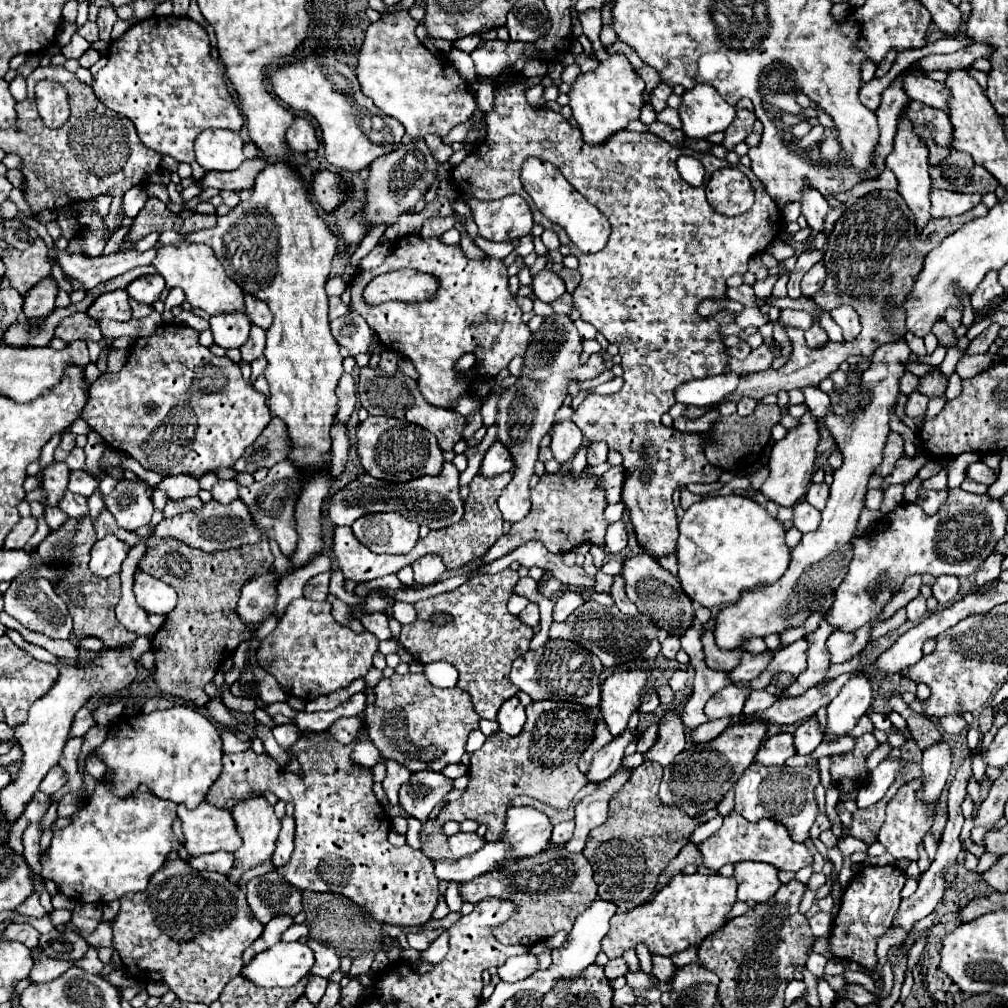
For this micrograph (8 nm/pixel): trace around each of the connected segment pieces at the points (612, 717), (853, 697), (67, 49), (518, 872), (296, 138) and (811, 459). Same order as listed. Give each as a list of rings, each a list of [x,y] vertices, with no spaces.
[[[641,666],[615,670],[605,678],[601,686],[601,714],[613,736],[621,734],[627,728],[627,722],[641,704],[641,692],[647,684],[649,672]]]
[[[869,674],[851,678],[849,684],[831,700],[827,706],[827,726],[825,742],[835,742],[855,728],[859,718],[867,712],[873,696],[873,684]]]
[[[74,33],[68,45],[62,47],[60,52],[67,59],[79,59],[80,56],[90,47],[90,43],[84,40],[78,33]]]
[[[547,850],[515,862],[505,870],[495,870],[475,878],[473,882],[461,884],[461,896],[473,904],[489,896],[517,902],[521,906],[519,914],[515,914],[509,922],[505,922],[505,926],[501,926],[501,930],[497,930],[497,938],[505,944],[533,946],[551,938],[559,930],[569,932],[577,916],[597,898],[597,884],[593,880],[593,868],[583,854],[553,854],[553,850]]]
[[[301,116],[295,118],[295,122],[287,130],[287,144],[293,152],[299,152],[299,154],[305,154],[309,150],[317,150],[319,140],[317,140],[313,124]]]
[[[807,410],[799,418],[799,426],[789,428],[787,436],[773,444],[771,456],[769,456],[769,478],[761,486],[761,494],[779,506],[793,506],[807,492],[807,486],[811,484],[819,440],[821,440],[821,434],[819,434],[817,418],[811,414],[811,410]]]

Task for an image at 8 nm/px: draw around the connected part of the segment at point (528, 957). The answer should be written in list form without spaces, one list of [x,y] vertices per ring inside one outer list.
[[[523,954],[523,956],[513,956],[509,958],[499,970],[497,976],[503,982],[521,982],[527,976],[531,976],[537,970],[537,958],[533,954]]]

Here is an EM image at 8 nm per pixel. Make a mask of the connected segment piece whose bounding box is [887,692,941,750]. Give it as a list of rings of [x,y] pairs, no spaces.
[[[893,692],[887,702],[889,702],[889,706],[891,706],[893,710],[897,710],[897,712],[907,720],[909,730],[911,730],[911,734],[913,734],[913,738],[915,738],[915,742],[917,742],[917,746],[919,746],[921,750],[925,750],[925,748],[929,748],[929,746],[941,742],[941,732],[939,732],[937,724],[931,722],[931,718],[913,712],[913,710],[909,708],[909,704],[903,702],[903,698],[901,698],[899,692]]]

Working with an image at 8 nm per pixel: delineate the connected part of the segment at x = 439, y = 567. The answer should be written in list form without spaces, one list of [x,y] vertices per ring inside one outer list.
[[[437,556],[419,558],[411,566],[413,566],[413,572],[415,572],[415,584],[421,584],[421,586],[433,584],[435,580],[439,580],[445,574],[445,566],[443,566],[441,558],[437,558]]]

